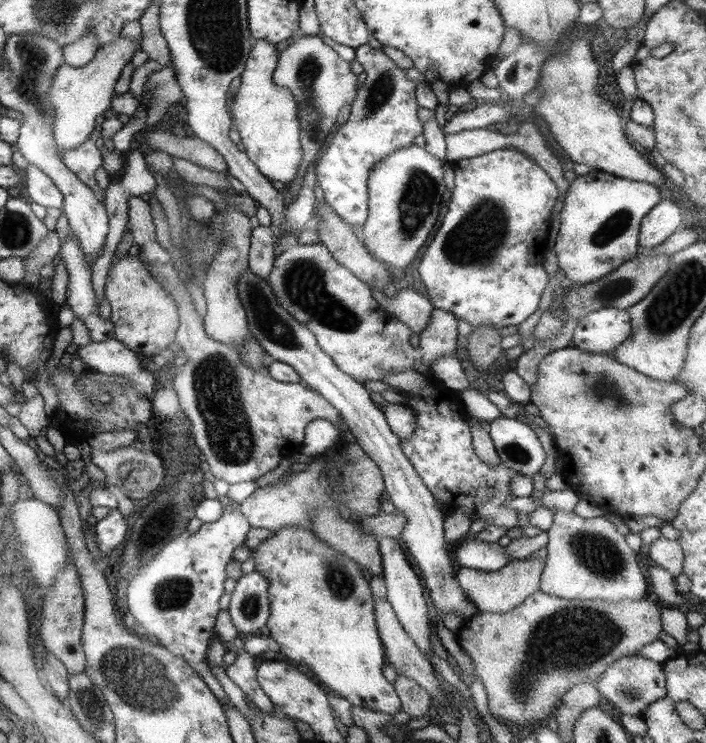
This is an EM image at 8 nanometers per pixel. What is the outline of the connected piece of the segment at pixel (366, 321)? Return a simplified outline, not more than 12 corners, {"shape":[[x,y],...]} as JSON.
{"shape":[[319,242],[280,251],[265,279],[339,371],[364,385],[431,373],[457,320],[416,334]]}

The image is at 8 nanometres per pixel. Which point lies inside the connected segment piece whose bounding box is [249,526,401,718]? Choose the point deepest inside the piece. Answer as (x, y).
(321, 614)

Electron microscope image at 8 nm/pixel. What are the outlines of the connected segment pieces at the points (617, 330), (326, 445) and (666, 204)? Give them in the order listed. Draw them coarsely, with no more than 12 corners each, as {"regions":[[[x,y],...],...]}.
{"regions":[[[626,310],[577,320],[569,346],[611,354],[630,334]],[[317,418],[305,426],[300,454],[323,457],[338,442],[336,426]],[[655,203],[641,220],[638,244],[659,246],[681,224],[677,204]]]}

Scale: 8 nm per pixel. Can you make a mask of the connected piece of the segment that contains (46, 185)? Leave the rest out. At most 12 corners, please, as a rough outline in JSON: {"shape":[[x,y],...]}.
{"shape":[[37,166],[25,167],[29,201],[61,208],[63,197]]}

